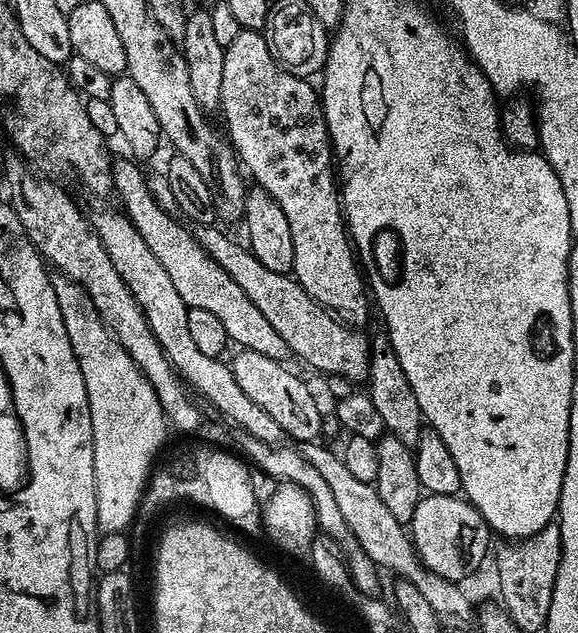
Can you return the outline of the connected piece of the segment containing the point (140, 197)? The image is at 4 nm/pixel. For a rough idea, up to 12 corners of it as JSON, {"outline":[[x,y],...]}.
{"outline":[[118,158],[112,191],[188,308],[237,348],[287,360],[286,341]]}

